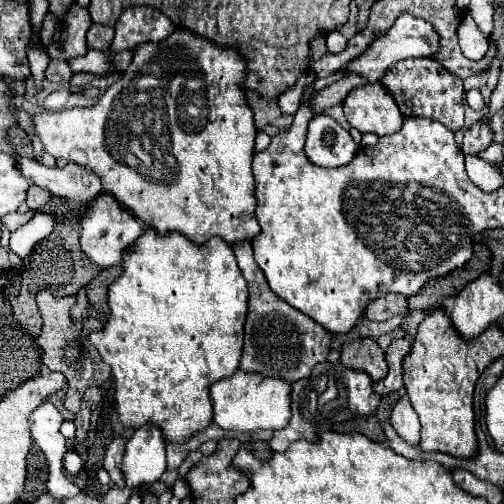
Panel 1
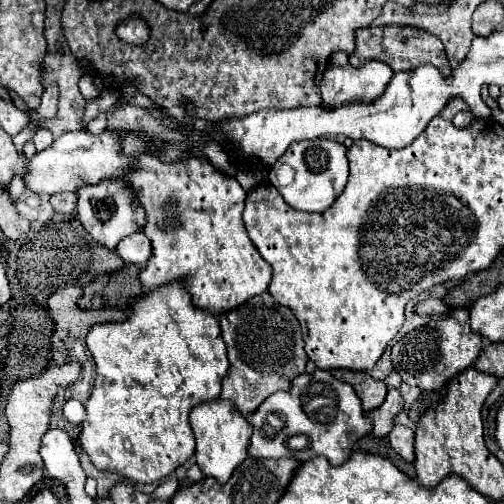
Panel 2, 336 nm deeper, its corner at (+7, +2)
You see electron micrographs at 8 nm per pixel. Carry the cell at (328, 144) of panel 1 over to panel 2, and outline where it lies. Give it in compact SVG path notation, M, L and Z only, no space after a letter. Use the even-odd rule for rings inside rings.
M321 137L313 141L291 143L285 155L279 157L279 161L271 167L269 183L277 187L277 191L293 209L321 213L329 209L333 201L341 195L341 191L347 185L347 177L349 177L349 165L345 157L345 145Z

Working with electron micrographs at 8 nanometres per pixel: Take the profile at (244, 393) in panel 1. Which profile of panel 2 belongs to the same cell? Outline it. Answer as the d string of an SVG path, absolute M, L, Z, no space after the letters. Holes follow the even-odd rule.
M217 399L207 405L197 405L191 415L191 429L195 435L195 463L201 469L205 477L213 477L219 485L223 485L233 469L247 457L247 447L249 447L249 437L251 437L251 425L249 421L233 409L231 401Z

